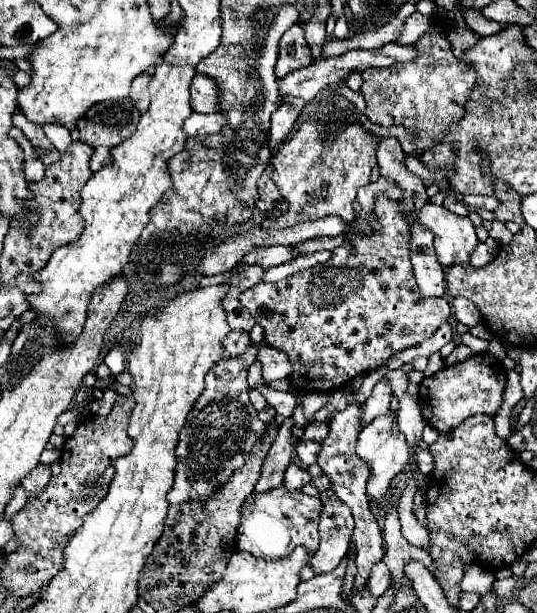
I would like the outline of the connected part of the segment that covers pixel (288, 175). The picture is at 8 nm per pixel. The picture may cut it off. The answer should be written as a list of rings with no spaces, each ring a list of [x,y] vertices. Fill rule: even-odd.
[[[306,121],[296,137],[284,141],[274,155],[274,183],[280,189],[280,195],[288,201],[288,211],[284,217],[276,217],[264,221],[262,227],[290,227],[298,221],[316,221],[318,217],[338,215],[348,225],[352,225],[356,213],[352,209],[352,201],[356,199],[356,191],[362,185],[374,183],[380,177],[378,163],[374,157],[376,137],[368,135],[360,123],[352,125],[332,125],[332,143],[324,139],[320,131],[320,123]],[[322,187],[326,187],[326,195],[322,195]]]

